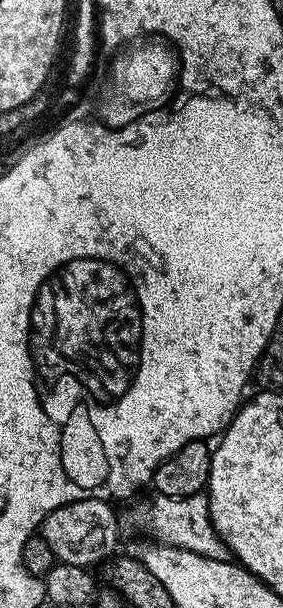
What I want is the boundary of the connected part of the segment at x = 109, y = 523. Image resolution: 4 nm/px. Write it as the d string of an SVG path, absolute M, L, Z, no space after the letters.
M79 499L62 505L44 518L39 538L50 545L59 562L92 569L116 547L116 515L112 507L111 502L102 499Z

